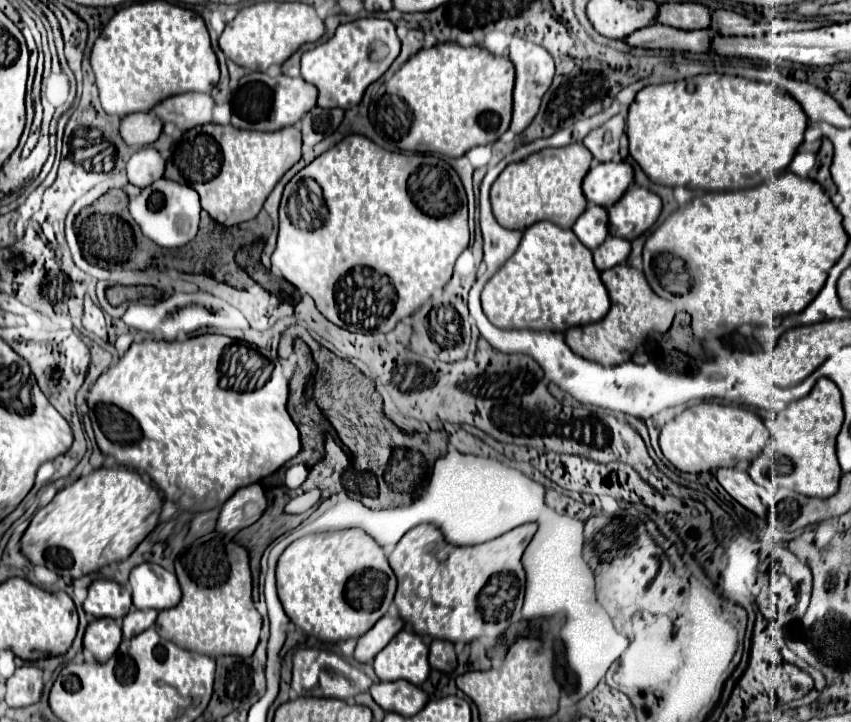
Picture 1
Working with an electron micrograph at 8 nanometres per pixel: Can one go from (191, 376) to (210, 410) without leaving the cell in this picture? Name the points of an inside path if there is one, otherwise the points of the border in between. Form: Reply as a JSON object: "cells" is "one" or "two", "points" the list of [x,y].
{"cells":"one","points":[[209,388]]}

